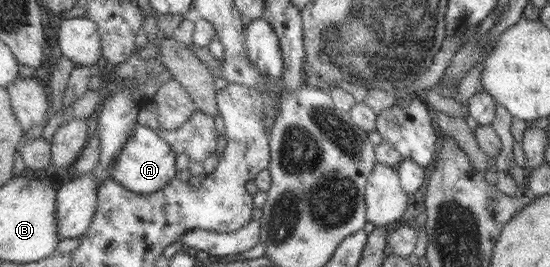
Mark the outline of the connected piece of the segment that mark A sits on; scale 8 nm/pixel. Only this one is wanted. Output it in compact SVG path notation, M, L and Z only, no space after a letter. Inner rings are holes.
M139 123L129 137L124 152L121 152L120 158L117 158L116 164L110 169L111 178L136 193L158 193L177 178L177 155L161 134Z

